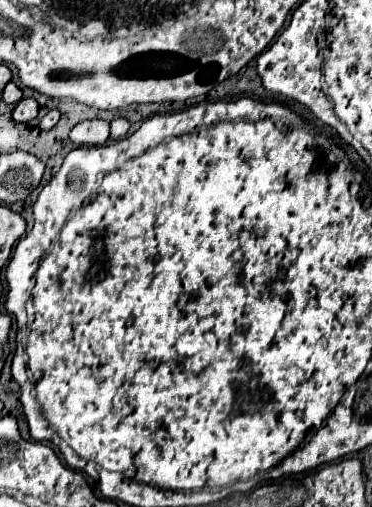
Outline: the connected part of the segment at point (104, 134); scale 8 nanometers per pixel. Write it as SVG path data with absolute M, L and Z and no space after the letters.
M103 119L81 121L71 129L69 137L77 145L103 145L109 139L109 121Z

